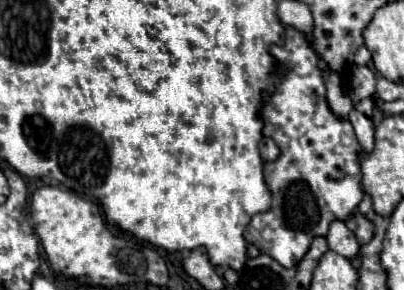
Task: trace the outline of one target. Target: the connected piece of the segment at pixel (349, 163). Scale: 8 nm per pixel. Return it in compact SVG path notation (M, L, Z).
M285 28L285 44L271 46L271 56L279 66L287 66L287 72L273 88L273 92L263 92L263 106L259 108L259 116L263 120L263 134L273 138L281 150L281 156L275 162L265 162L263 174L265 182L273 194L271 208L267 212L255 214L245 230L245 240L257 246L263 254L273 256L283 268L293 268L309 250L311 240L315 236L327 236L329 224L333 220L345 222L363 198L361 188L361 144L355 136L355 130L347 118L339 118L331 112L325 100L325 80L321 70L317 68L317 56L313 48L305 42L303 34L295 28Z

